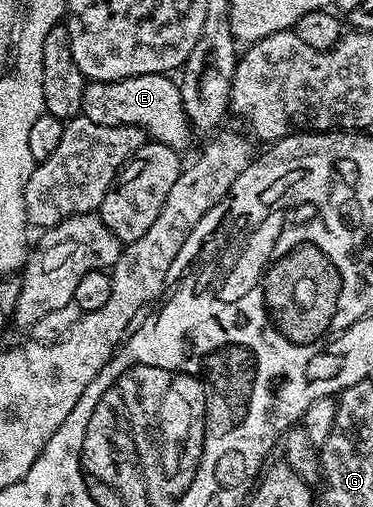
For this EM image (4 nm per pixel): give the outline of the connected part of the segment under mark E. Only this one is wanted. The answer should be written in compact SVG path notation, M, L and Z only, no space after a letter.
M167 74L129 76L108 82L88 81L83 97L82 117L93 120L93 124L139 126L154 141L180 152L186 151L193 135L193 127L183 107L176 79Z

